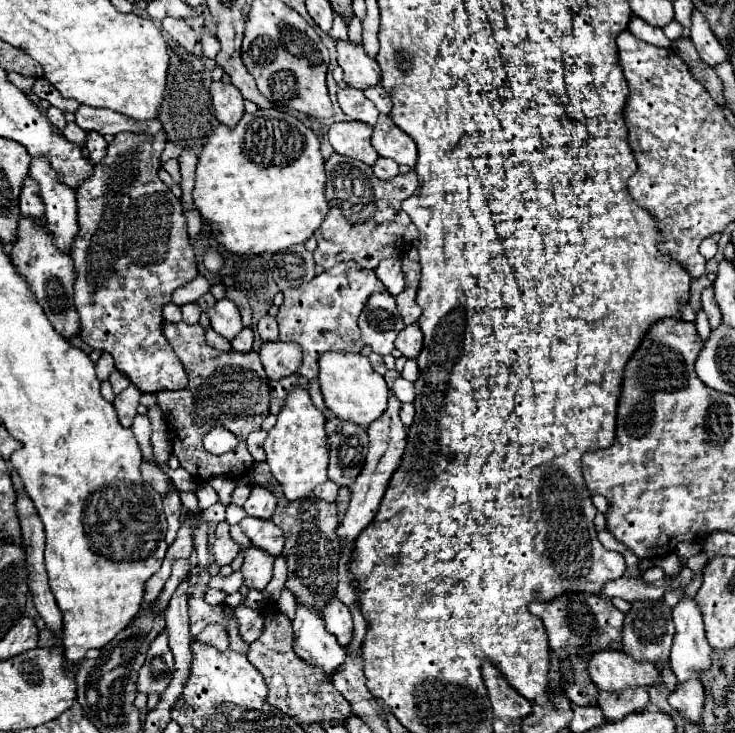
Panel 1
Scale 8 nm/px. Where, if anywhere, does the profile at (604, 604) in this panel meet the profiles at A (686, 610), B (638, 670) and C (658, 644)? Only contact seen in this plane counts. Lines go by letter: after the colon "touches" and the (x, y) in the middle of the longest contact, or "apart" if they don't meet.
A: apart
B: touches (589, 661)
C: touches (621, 632)

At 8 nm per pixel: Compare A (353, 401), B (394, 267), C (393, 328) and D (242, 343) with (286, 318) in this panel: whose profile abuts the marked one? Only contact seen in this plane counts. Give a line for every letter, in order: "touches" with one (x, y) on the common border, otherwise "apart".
A: touches (329, 351)
B: touches (378, 279)
C: touches (361, 313)
D: apart

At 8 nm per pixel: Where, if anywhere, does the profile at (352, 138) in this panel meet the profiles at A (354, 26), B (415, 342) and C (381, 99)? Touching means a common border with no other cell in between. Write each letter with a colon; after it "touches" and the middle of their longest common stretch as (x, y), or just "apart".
A: apart
B: apart
C: apart

